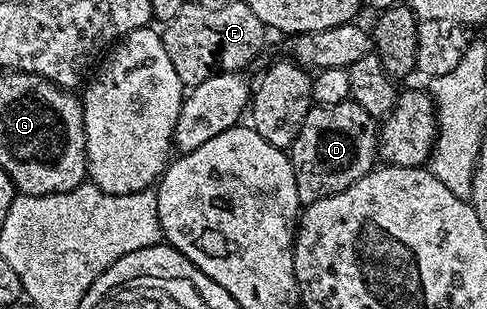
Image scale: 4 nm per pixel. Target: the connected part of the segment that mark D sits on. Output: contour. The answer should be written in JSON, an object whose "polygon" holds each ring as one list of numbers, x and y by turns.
{"polygon":[[353,100,332,104,331,106,311,105,308,116,304,116,304,124,300,124,300,136,289,148,290,163,296,176,296,192,299,203,303,207,308,207,316,200,332,196,336,192,344,192,356,180,363,178,365,174,375,169,378,157,378,132,379,127,376,120,360,104]]}

